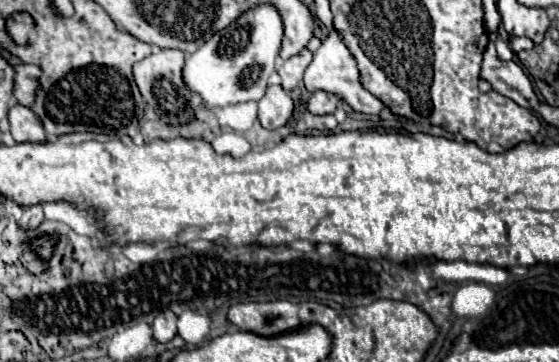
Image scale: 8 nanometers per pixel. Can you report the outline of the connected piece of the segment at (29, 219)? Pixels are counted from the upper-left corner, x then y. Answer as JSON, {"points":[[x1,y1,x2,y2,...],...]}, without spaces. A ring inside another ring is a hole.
{"points":[[42,206,24,208,24,216,20,218,20,228,22,228,22,230,36,230,42,222,44,222]]}

